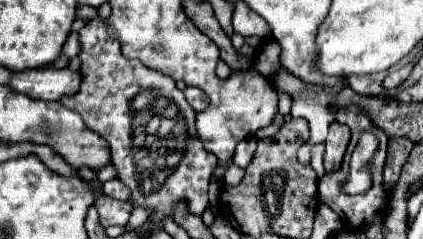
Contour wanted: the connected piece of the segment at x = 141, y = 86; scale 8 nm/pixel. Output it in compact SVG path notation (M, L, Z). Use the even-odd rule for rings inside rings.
M95 18L81 30L81 54L83 60L81 90L73 96L65 96L61 100L63 106L79 112L85 124L99 132L111 146L113 166L119 172L119 180L131 188L133 198L131 206L147 206L153 208L151 218L163 220L171 218L173 206L183 198L193 214L203 214L207 208L207 186L217 164L213 154L203 150L203 144L195 130L195 110L185 100L183 92L175 86L175 80L159 70L151 70L143 66L139 60L129 60L121 54L119 42L107 34L107 26L103 20Z

